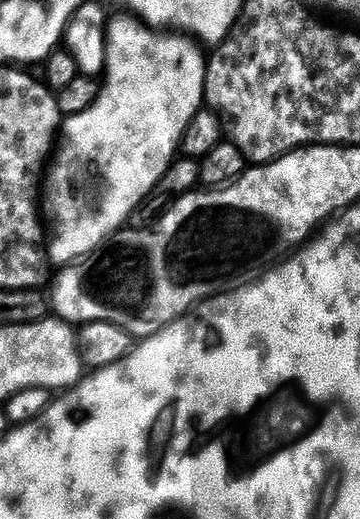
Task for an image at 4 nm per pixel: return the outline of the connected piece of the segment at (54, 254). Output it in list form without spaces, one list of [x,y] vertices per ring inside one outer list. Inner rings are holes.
[[[124,16],[117,17],[114,21],[112,18],[105,30],[105,71],[103,84],[100,86],[95,103],[79,115],[64,118],[59,130],[59,140],[56,142],[55,152],[51,157],[51,164],[43,178],[43,217],[47,222],[47,256],[50,262],[57,267],[64,267],[81,260],[89,253],[94,253],[108,237],[112,237],[128,222],[129,216],[139,207],[139,203],[143,203],[143,199],[147,199],[147,195],[153,192],[159,179],[163,179],[163,175],[173,164],[178,156],[183,135],[187,131],[187,123],[191,123],[191,119],[195,119],[197,112],[203,108],[207,57],[206,54],[201,54],[202,46],[188,36],[178,35],[173,31],[158,31],[156,28],[146,25],[136,16]]]

